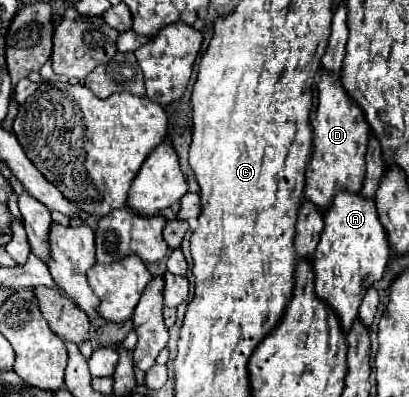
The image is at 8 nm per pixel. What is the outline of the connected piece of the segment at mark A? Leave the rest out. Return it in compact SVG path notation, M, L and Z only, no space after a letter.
M348 191L336 193L332 207L328 207L324 215L324 231L312 263L316 273L316 293L336 309L344 331L350 331L366 289L382 277L388 259L388 237L384 237L384 225L380 225L380 219L376 217L374 199Z

